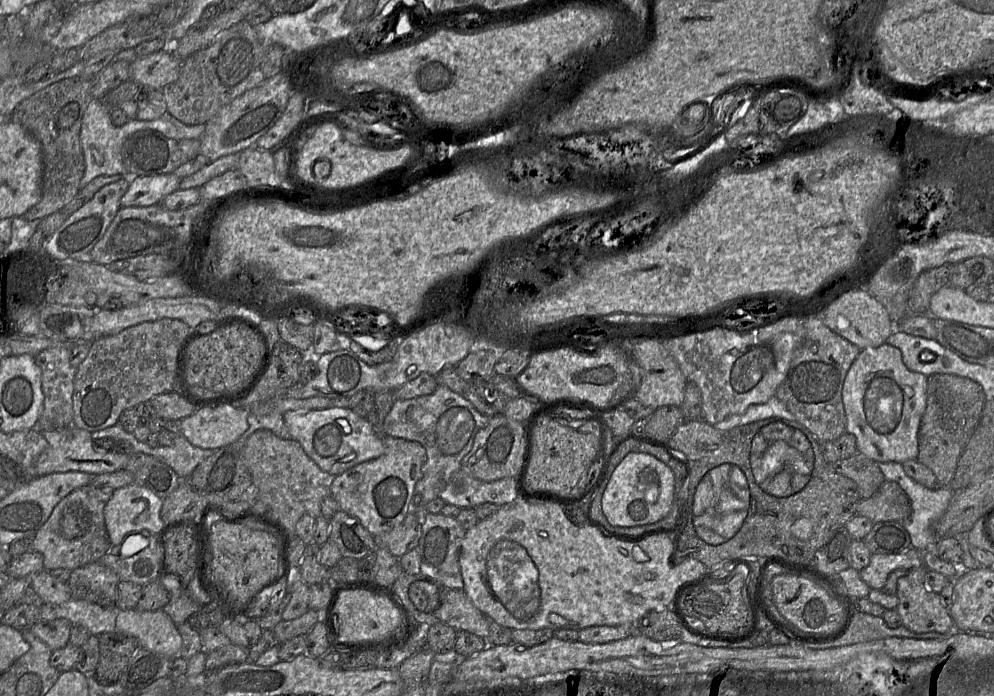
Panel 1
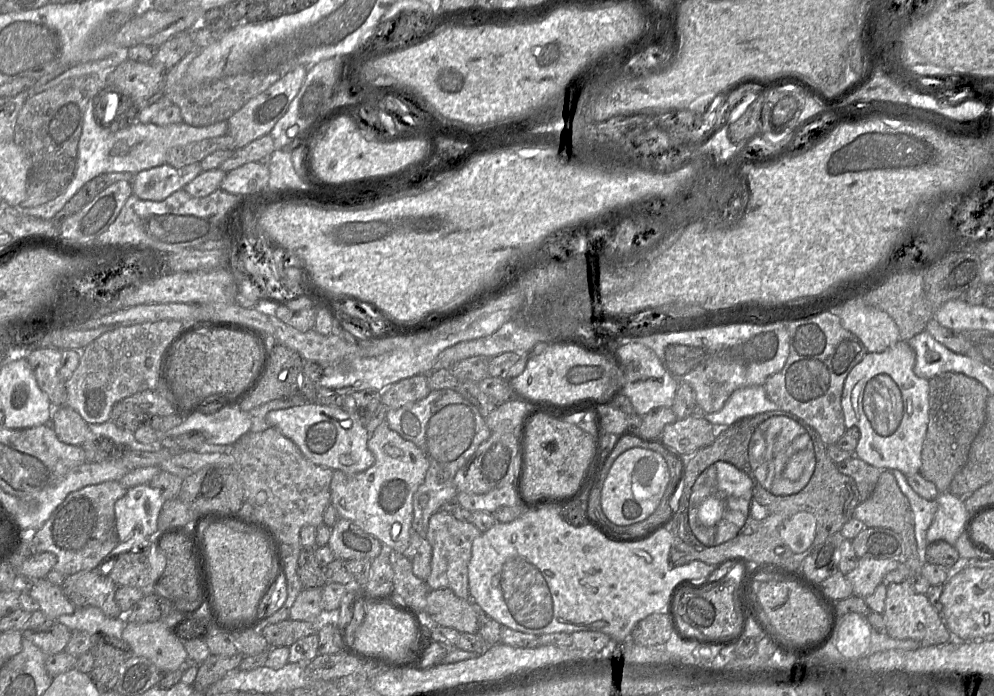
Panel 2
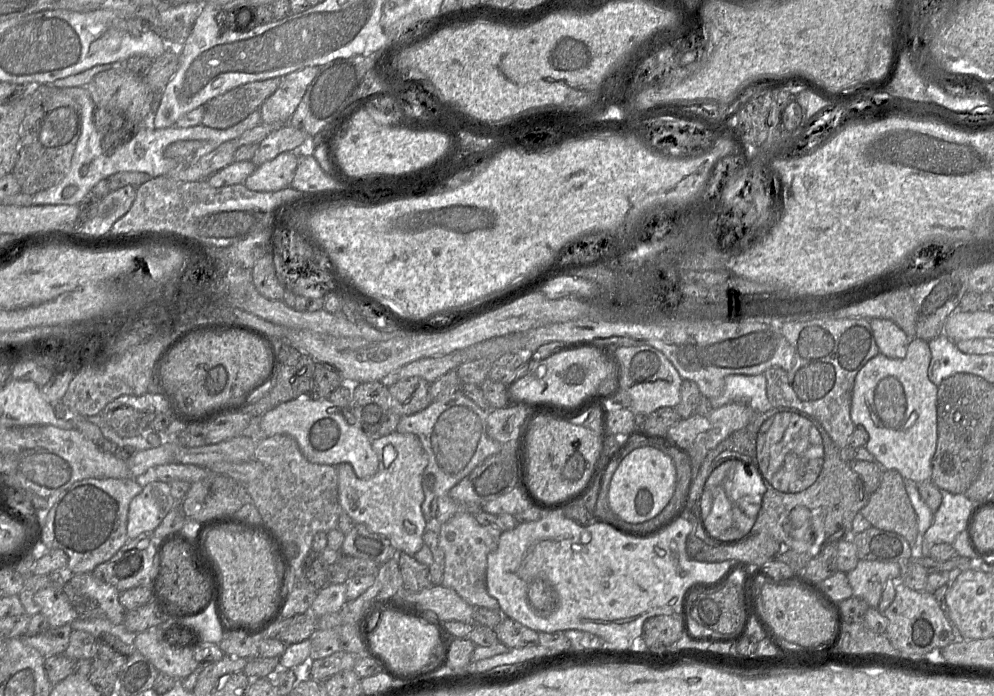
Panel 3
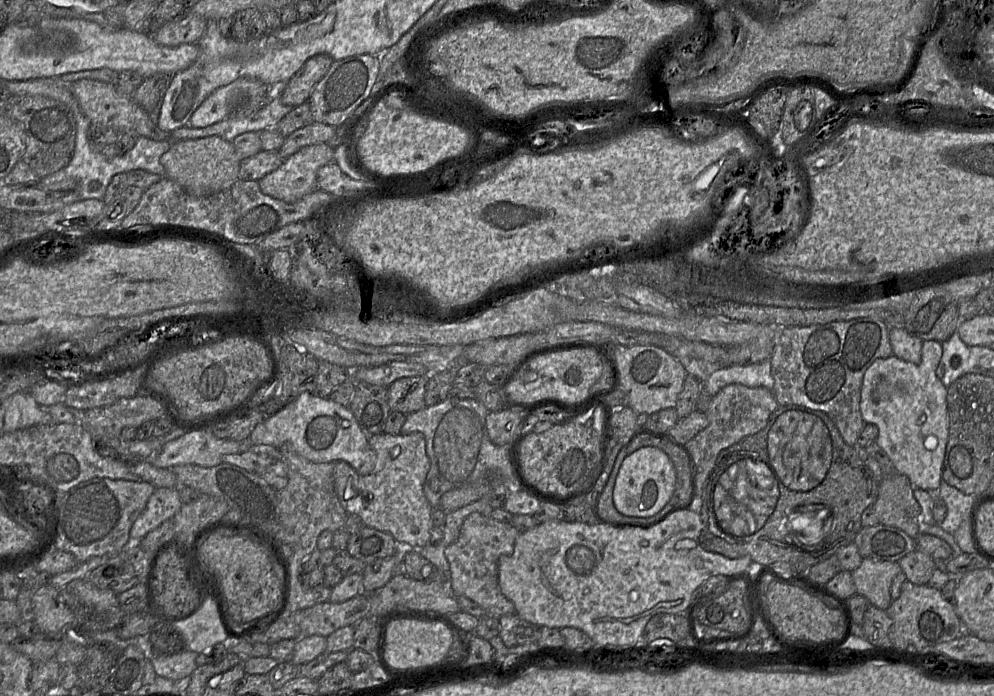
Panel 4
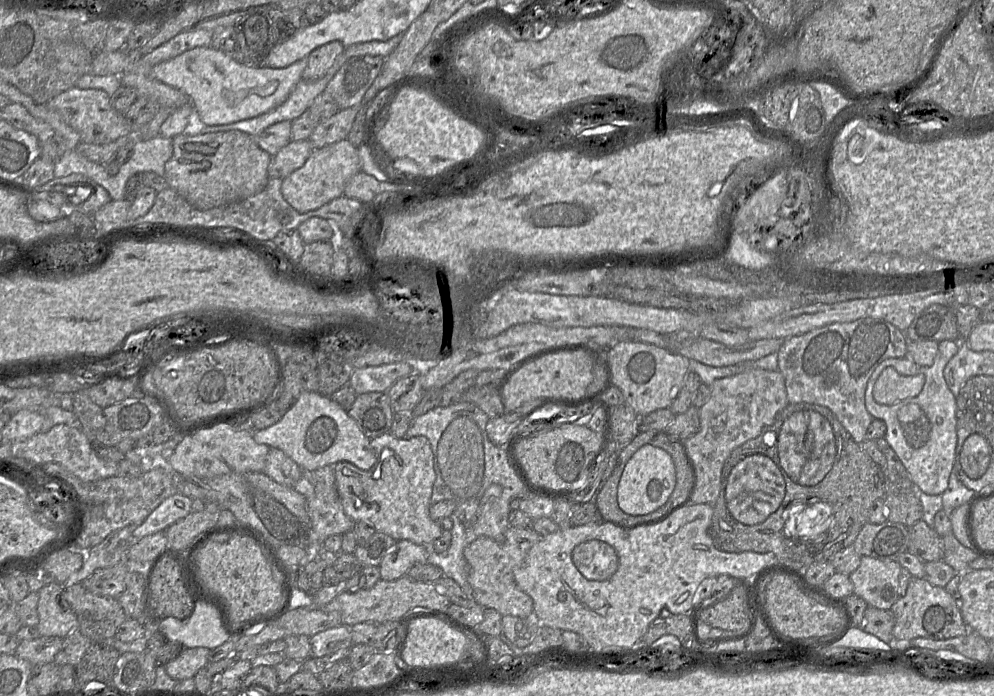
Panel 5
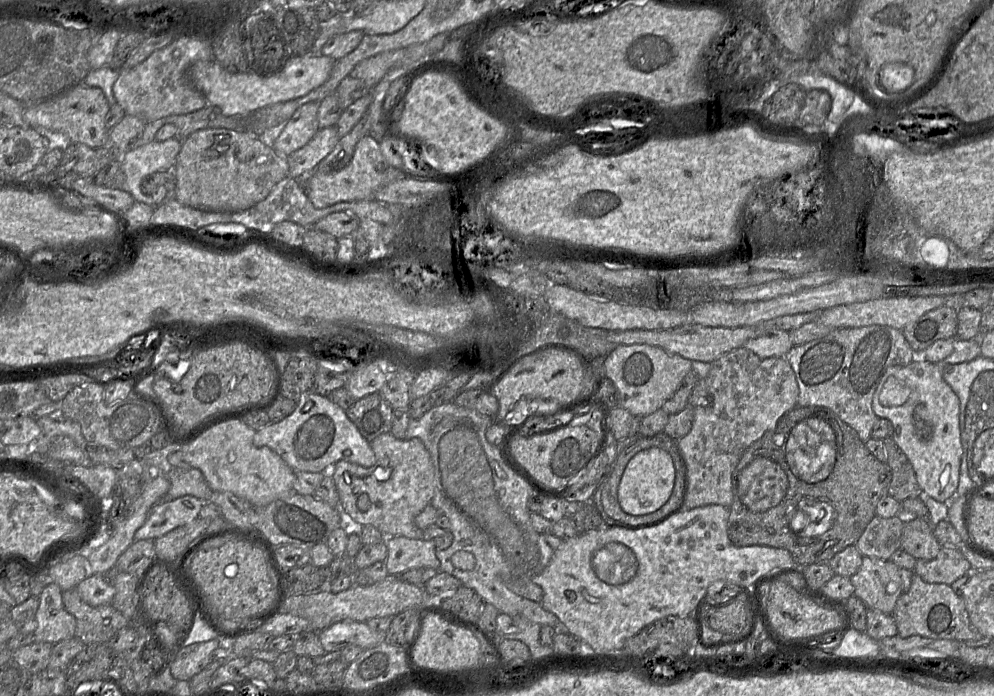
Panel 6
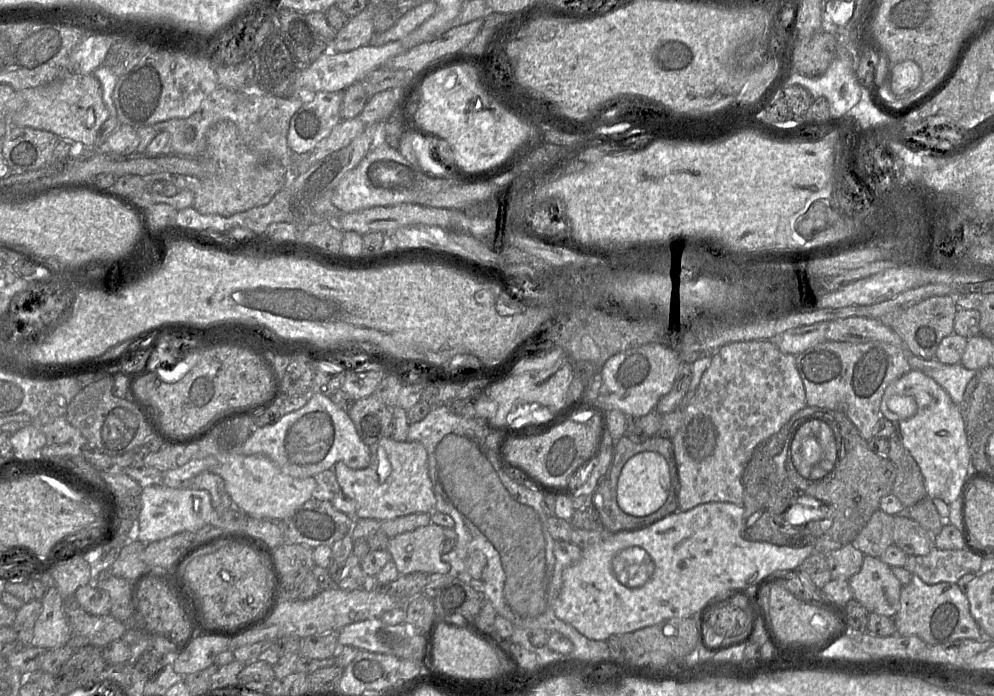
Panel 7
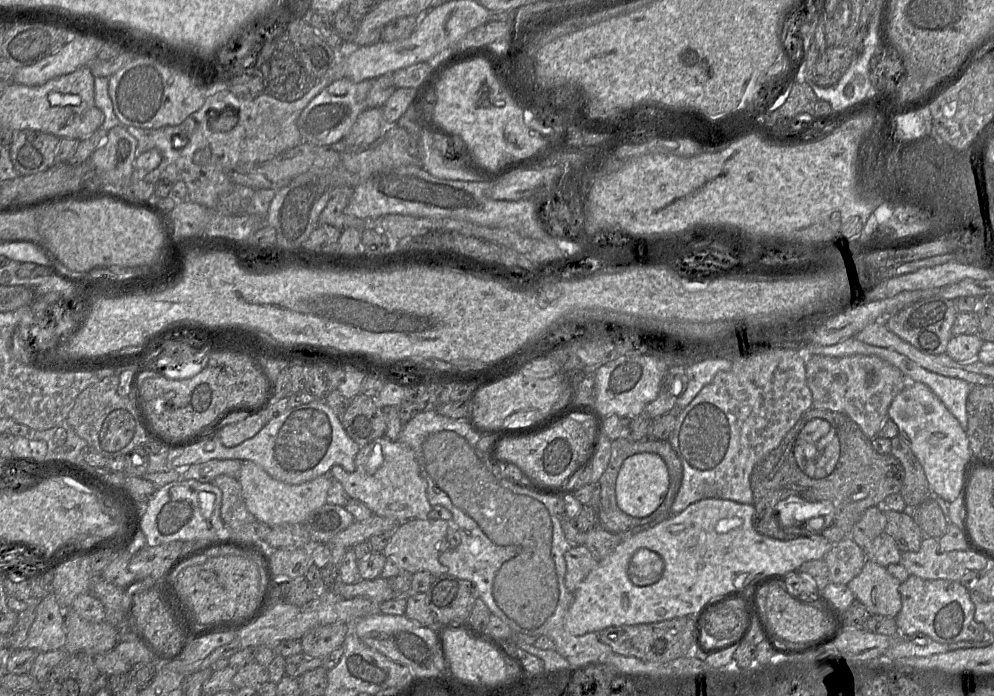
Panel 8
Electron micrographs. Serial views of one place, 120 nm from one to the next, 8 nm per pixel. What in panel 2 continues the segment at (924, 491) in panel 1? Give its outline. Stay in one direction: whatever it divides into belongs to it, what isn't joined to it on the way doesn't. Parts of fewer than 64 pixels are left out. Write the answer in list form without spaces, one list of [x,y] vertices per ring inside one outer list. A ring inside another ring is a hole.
[[[896,469],[891,470],[899,488],[909,500],[914,520],[915,538],[919,555],[926,561],[926,548],[929,545],[926,533],[937,511],[937,501],[927,500],[919,496],[909,485],[906,475]]]

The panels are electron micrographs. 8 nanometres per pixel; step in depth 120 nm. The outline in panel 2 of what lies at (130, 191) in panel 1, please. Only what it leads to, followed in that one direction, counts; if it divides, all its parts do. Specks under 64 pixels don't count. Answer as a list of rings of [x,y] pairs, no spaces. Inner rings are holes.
[[[200,163],[175,168],[163,164],[134,174],[132,194],[141,200],[162,201],[202,172]]]

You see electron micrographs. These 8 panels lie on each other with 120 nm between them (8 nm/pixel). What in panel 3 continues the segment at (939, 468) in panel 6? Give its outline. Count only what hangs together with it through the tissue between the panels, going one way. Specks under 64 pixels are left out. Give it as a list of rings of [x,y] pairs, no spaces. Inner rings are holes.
[[[910,338],[904,358],[889,358],[881,353],[871,358],[857,373],[851,402],[851,419],[863,426],[869,434],[865,445],[875,461],[884,470],[899,472],[906,481],[916,484],[931,481],[932,459],[937,445],[937,393],[938,386],[928,376],[931,351],[927,341]]]

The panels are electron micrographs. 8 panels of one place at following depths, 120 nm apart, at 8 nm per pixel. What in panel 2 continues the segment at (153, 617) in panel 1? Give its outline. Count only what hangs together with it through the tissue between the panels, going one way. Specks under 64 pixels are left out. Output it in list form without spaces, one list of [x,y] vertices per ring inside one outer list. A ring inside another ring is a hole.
[[[160,620],[145,623],[126,623],[121,639],[129,645],[133,655],[148,659],[160,671],[180,669],[187,659],[183,641],[177,637],[173,629],[170,629]]]

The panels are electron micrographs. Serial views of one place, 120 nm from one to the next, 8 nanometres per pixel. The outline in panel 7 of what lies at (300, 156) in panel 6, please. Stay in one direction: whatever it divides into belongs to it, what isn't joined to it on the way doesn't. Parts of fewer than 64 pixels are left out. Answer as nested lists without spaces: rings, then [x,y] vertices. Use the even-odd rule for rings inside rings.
[[[359,117],[341,120],[326,138],[307,152],[308,167],[349,145],[354,138],[363,132],[365,127],[366,125]]]

